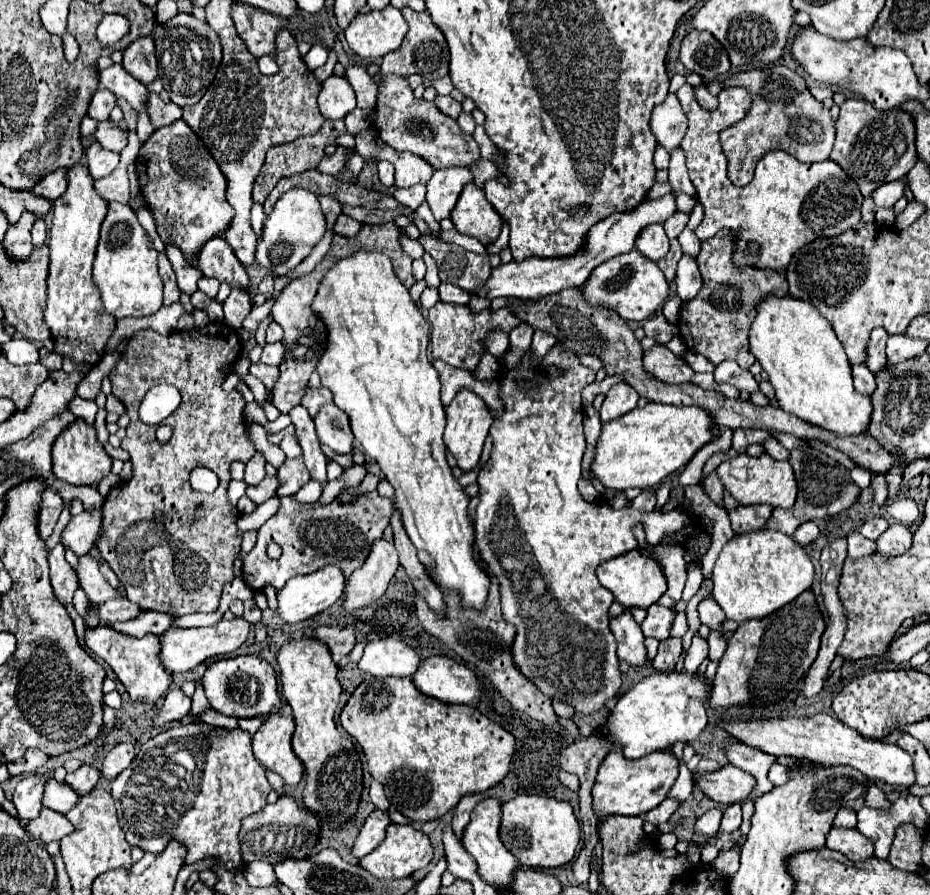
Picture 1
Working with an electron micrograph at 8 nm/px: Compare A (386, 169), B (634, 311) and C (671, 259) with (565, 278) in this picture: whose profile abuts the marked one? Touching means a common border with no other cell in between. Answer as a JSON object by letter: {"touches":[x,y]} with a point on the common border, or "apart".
{"A":"apart","B":{"touches":[604,261]},"C":"apart"}

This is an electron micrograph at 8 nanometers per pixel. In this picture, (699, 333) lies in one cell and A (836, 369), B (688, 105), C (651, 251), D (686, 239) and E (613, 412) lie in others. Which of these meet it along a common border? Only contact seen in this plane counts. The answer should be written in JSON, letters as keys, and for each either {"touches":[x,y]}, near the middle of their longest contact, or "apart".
{"A":{"touches":[753,320]},"B":{"touches":[734,251]},"C":"apart","D":{"touches":[699,249]},"E":"apart"}

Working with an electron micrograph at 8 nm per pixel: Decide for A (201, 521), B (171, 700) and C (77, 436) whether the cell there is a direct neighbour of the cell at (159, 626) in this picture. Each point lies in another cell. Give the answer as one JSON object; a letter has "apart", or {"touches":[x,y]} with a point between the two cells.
{"A":{"touches":[160,611]},"B":"apart","C":"apart"}

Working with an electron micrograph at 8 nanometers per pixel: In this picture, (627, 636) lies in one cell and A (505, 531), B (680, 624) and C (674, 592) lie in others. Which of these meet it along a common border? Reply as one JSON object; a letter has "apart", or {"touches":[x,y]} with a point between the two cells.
{"A":{"touches":[615,640]},"B":"apart","C":"apart"}

